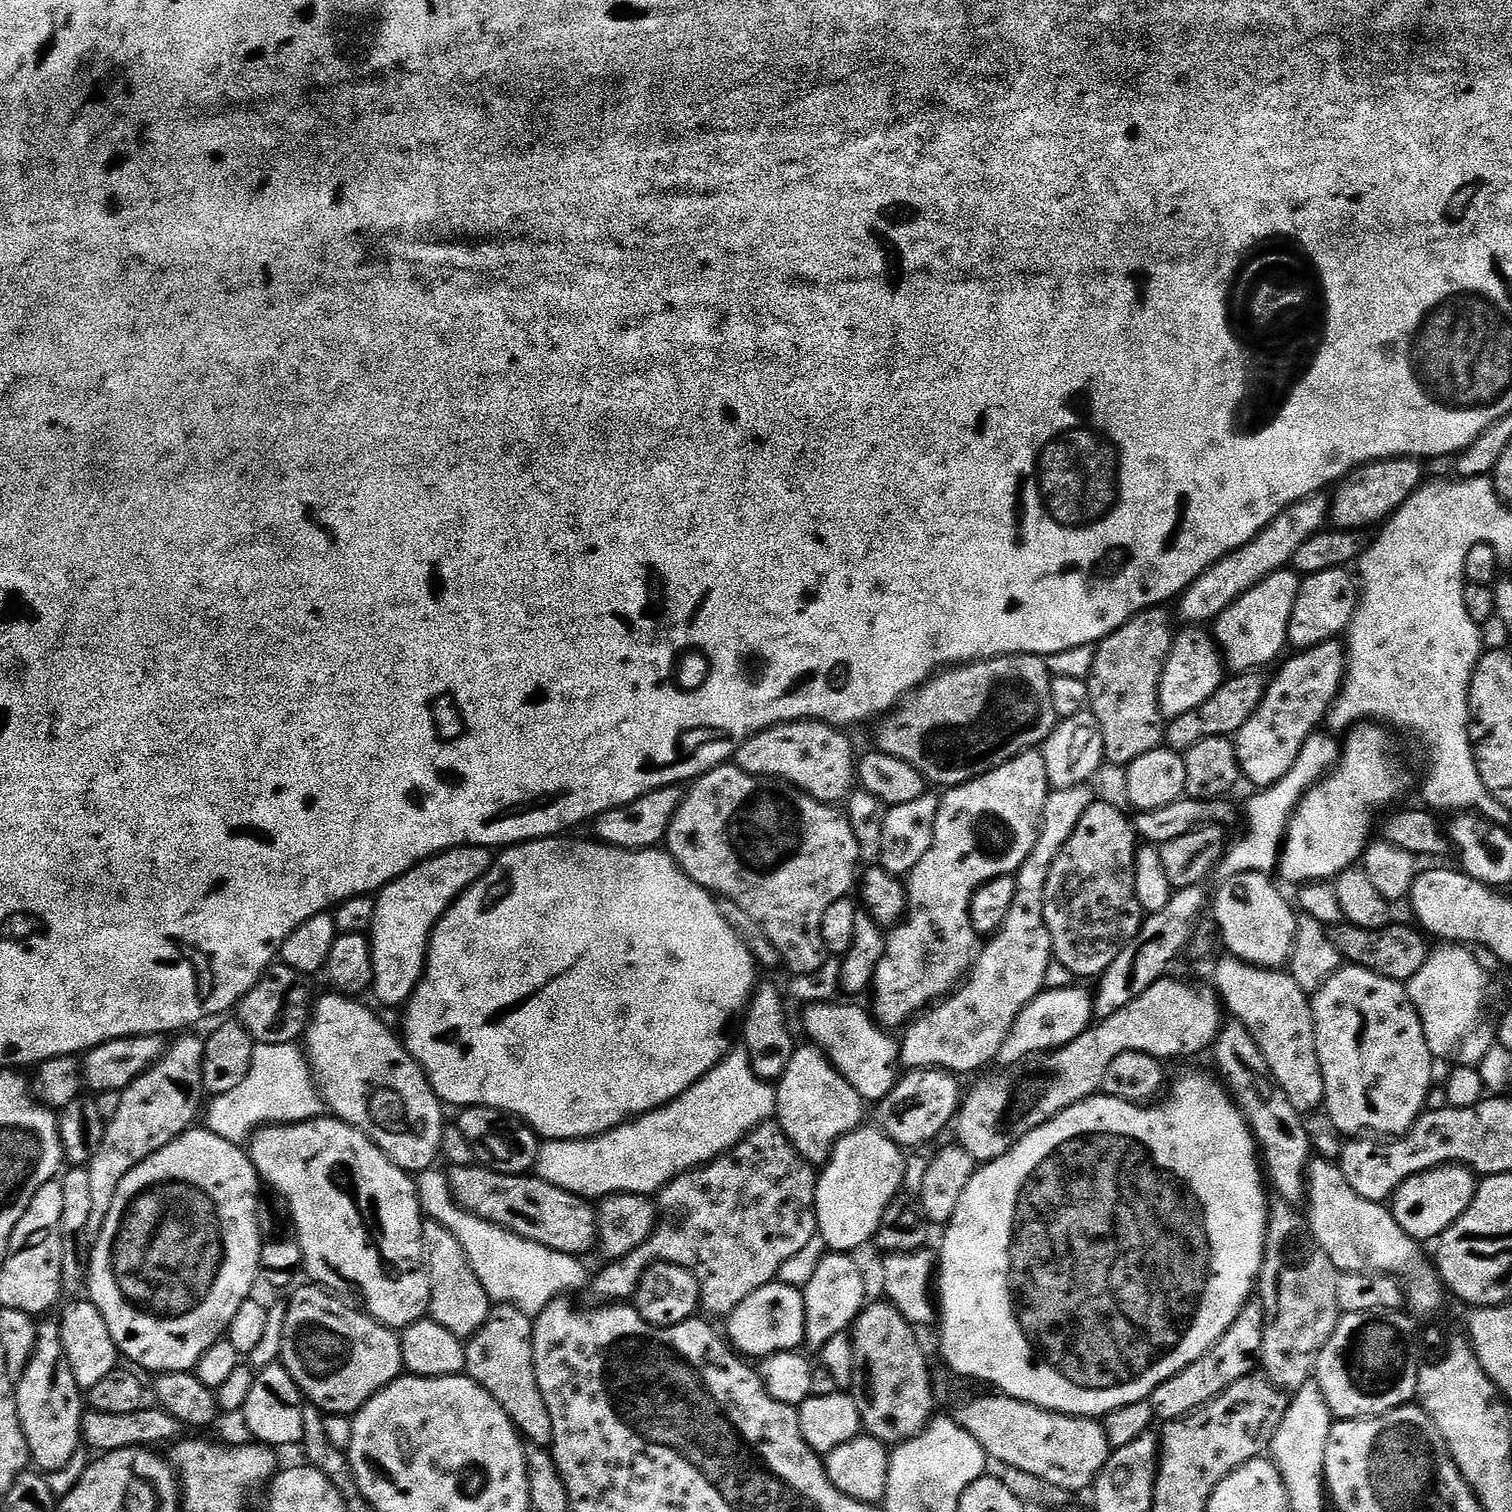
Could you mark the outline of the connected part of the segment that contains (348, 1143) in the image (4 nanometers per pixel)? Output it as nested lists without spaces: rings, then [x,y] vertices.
[[[321,1118],[307,1120],[301,1124],[269,1124],[266,1128],[257,1128],[250,1137],[250,1155],[252,1164],[256,1167],[256,1173],[261,1181],[272,1188],[277,1188],[288,1199],[288,1208],[292,1211],[292,1220],[296,1223],[295,1239],[300,1241],[300,1249],[304,1255],[305,1273],[313,1276],[319,1287],[333,1293],[343,1294],[345,1297],[357,1296],[359,1307],[367,1312],[372,1319],[384,1324],[393,1330],[409,1328],[414,1322],[425,1319],[428,1316],[430,1306],[430,1282],[428,1273],[424,1267],[424,1243],[422,1242],[422,1230],[425,1217],[420,1207],[420,1196],[416,1192],[416,1181],[403,1168],[398,1167],[389,1156],[376,1144],[372,1143],[364,1133],[351,1128],[343,1120],[335,1118]]]

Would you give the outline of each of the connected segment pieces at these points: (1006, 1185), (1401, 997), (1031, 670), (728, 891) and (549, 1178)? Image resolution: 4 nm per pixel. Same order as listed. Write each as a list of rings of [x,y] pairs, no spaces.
[[[1188,1072],[1185,1076],[1178,1077],[1173,1084],[1171,1081],[1163,1099],[1153,1103],[1151,1106],[1131,1104],[1125,1100],[1119,1100],[1113,1096],[1105,1096],[1103,1094],[1094,1095],[1088,1100],[1083,1100],[1066,1110],[1062,1110],[1053,1120],[1038,1126],[1033,1132],[1023,1136],[1006,1155],[997,1160],[987,1161],[970,1178],[970,1186],[966,1186],[962,1198],[958,1198],[958,1210],[954,1210],[952,1219],[948,1221],[943,1229],[943,1232],[945,1231],[944,1241],[941,1242],[940,1248],[938,1247],[938,1316],[940,1319],[938,1329],[940,1328],[940,1352],[944,1355],[945,1362],[958,1375],[973,1376],[976,1380],[985,1380],[986,1383],[993,1384],[996,1387],[993,1389],[999,1390],[1003,1395],[1025,1400],[1034,1406],[1045,1408],[1051,1412],[1060,1412],[1063,1416],[1103,1418],[1108,1413],[1118,1410],[1122,1406],[1130,1406],[1134,1402],[1142,1402],[1149,1399],[1153,1390],[1158,1386],[1162,1386],[1162,1382],[1174,1378],[1174,1374],[1178,1374],[1182,1370],[1186,1370],[1186,1366],[1198,1362],[1198,1358],[1206,1355],[1216,1345],[1218,1338],[1222,1338],[1222,1334],[1226,1334],[1226,1330],[1230,1330],[1234,1318],[1238,1318],[1242,1306],[1253,1295],[1260,1279],[1260,1267],[1264,1261],[1264,1239],[1268,1229],[1270,1196],[1266,1191],[1266,1180],[1262,1175],[1262,1160],[1258,1155],[1256,1140],[1252,1136],[1252,1130],[1244,1120],[1244,1115],[1237,1108],[1236,1101],[1228,1095],[1228,1089],[1224,1087],[1223,1083],[1215,1075],[1212,1076],[1207,1076],[1204,1072]]]
[[[1342,966],[1315,992],[1311,1001],[1318,1062],[1322,1066],[1324,1079],[1322,1108],[1340,1131],[1341,1137],[1360,1138],[1365,1134],[1376,1138],[1405,1136],[1421,1112],[1425,1111],[1428,1093],[1434,1088],[1434,1057],[1407,987],[1399,980],[1379,976],[1365,968]]]
[[[1030,654],[949,666],[875,725],[875,747],[910,762],[929,785],[957,788],[1024,752],[1039,749],[1050,738],[1058,723],[1054,702],[1050,702],[1052,677],[1047,659]]]
[[[729,762],[720,765],[718,768],[711,768],[703,776],[691,781],[690,787],[684,793],[684,801],[680,803],[680,808],[674,814],[674,818],[668,827],[666,844],[669,844],[667,847],[670,849],[672,859],[679,864],[680,869],[695,884],[700,884],[709,892],[734,902],[747,919],[761,925],[772,944],[779,950],[785,969],[788,968],[791,975],[807,976],[824,966],[826,949],[824,939],[821,936],[822,915],[826,914],[826,911],[834,902],[845,899],[851,893],[849,892],[851,888],[853,891],[858,878],[856,864],[861,863],[859,842],[854,836],[847,811],[830,804],[818,802],[813,796],[806,795],[799,788],[793,788],[792,785],[784,783],[783,780],[769,780],[767,776],[746,774],[741,768],[736,767],[735,763]]]
[[[742,1046],[729,1051],[714,1070],[702,1077],[690,1090],[686,1090],[676,1100],[670,1101],[664,1108],[655,1108],[644,1116],[621,1124],[620,1127],[604,1133],[602,1136],[587,1140],[544,1140],[536,1159],[535,1175],[575,1196],[585,1198],[603,1198],[612,1196],[612,1188],[620,1192],[636,1192],[640,1196],[651,1197],[665,1188],[675,1176],[690,1172],[708,1164],[718,1156],[740,1143],[740,1139],[749,1132],[773,1119],[776,1114],[776,1090],[767,1080],[759,1080],[750,1066],[748,1052]]]

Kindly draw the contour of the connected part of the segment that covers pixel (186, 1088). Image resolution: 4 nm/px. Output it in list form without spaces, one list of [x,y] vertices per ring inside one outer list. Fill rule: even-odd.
[[[180,1034],[171,1041],[164,1057],[151,1064],[130,1086],[120,1093],[122,1103],[118,1114],[104,1125],[102,1146],[88,1163],[90,1174],[90,1199],[94,1203],[90,1209],[90,1219],[86,1225],[86,1234],[94,1238],[102,1230],[106,1214],[114,1202],[116,1187],[137,1168],[150,1154],[170,1146],[181,1134],[188,1131],[201,1119],[202,1109],[206,1104],[204,1079],[202,1078],[202,1058],[204,1057],[204,1040],[201,1037]]]

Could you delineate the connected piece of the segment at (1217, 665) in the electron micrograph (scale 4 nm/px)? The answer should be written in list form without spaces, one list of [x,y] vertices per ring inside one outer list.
[[[1188,626],[1183,630],[1185,632],[1181,636],[1179,633],[1172,641],[1158,690],[1160,713],[1168,720],[1186,714],[1186,710],[1194,710],[1194,706],[1202,706],[1202,702],[1206,702],[1206,698],[1210,698],[1226,679],[1226,669],[1215,639],[1209,633],[1207,636],[1204,633],[1207,631],[1200,626]]]

